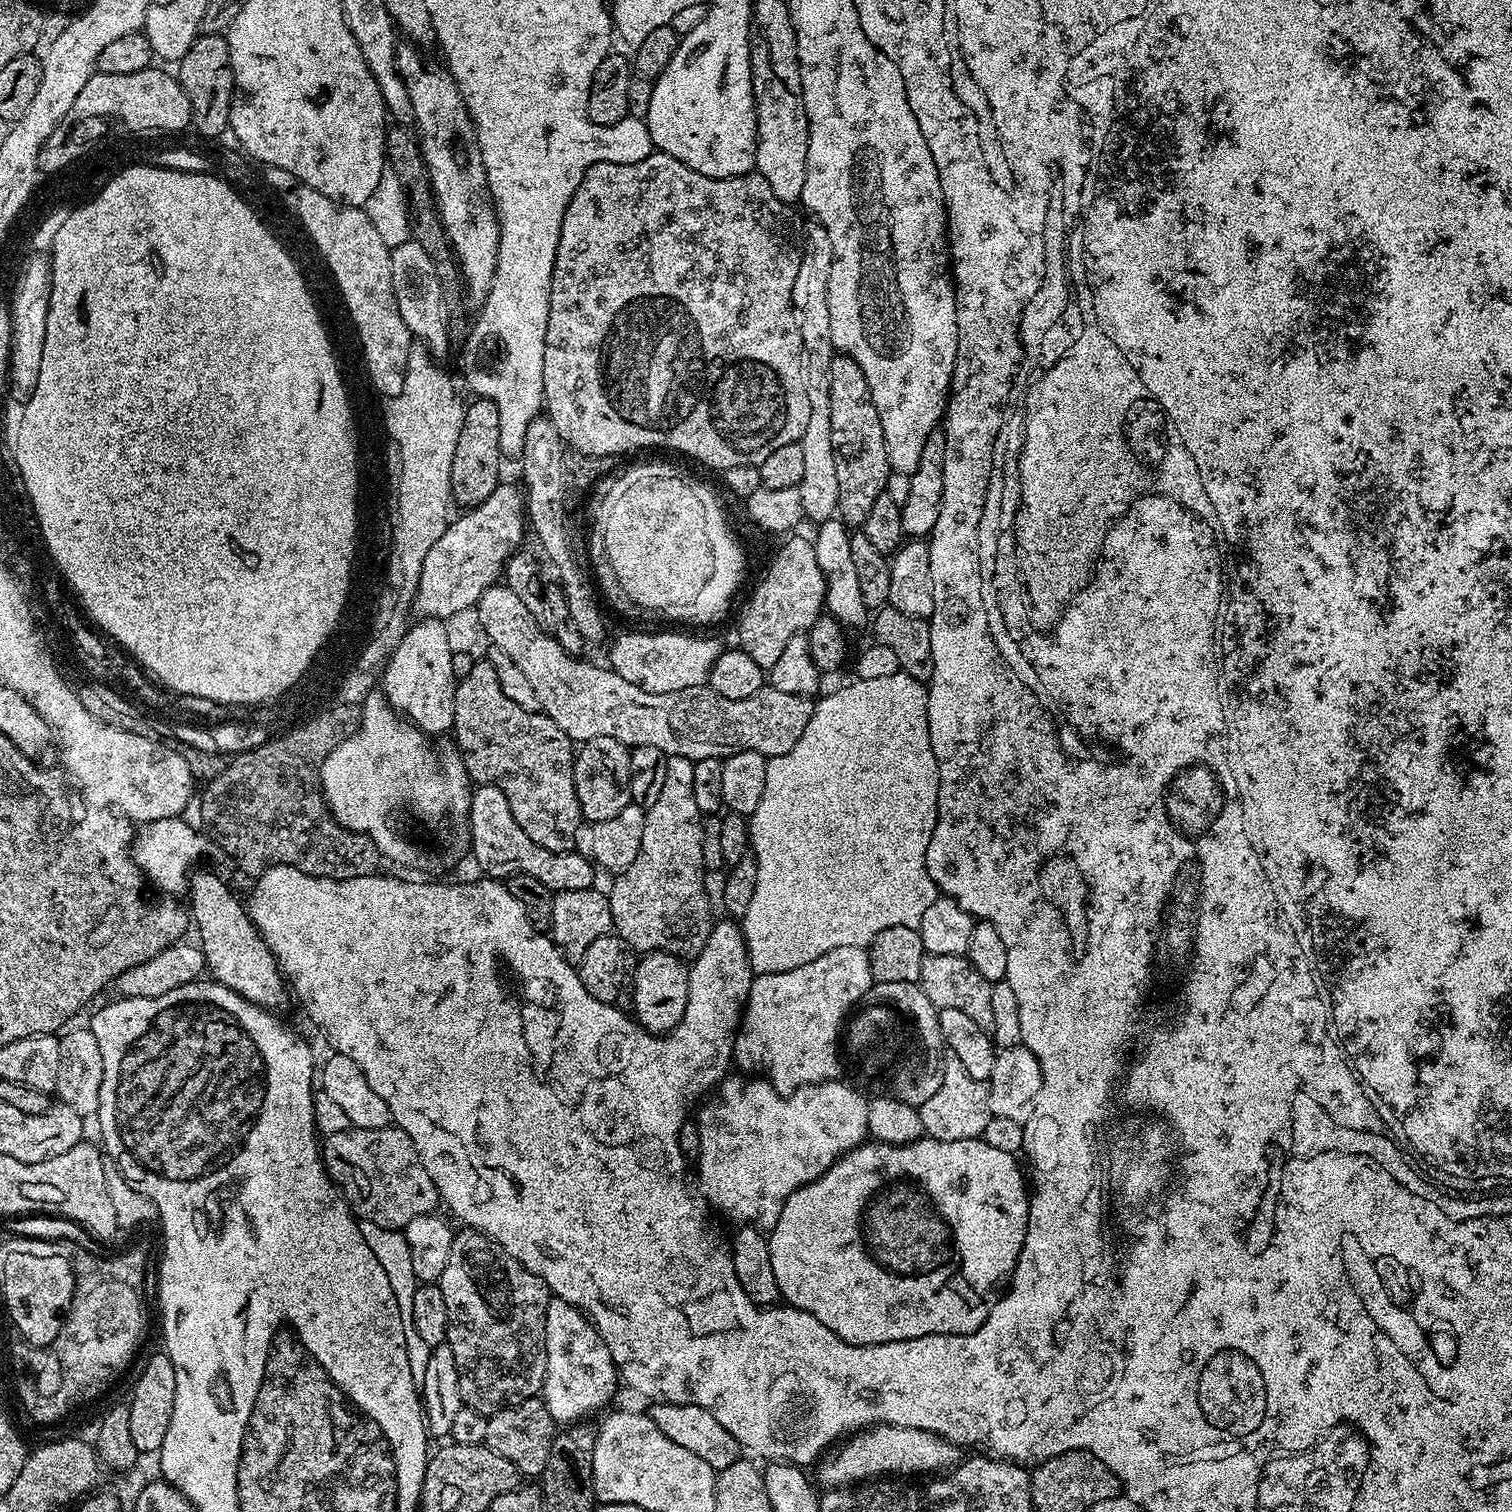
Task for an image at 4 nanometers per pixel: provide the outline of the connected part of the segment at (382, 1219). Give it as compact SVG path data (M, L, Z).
M395 1126L350 1127L346 1132L323 1137L322 1159L328 1179L360 1220L402 1230L414 1218L437 1211L436 1187L406 1130Z

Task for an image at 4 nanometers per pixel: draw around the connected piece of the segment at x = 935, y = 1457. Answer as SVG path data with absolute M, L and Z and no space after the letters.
M878 1424L849 1435L839 1446L825 1452L815 1465L815 1479L821 1485L828 1484L824 1486L848 1486L853 1482L884 1478L889 1474L896 1478L916 1478L912 1476L918 1475L919 1472L936 1474L941 1470L951 1469L960 1463L960 1452L961 1449L957 1445L934 1435L933 1432L899 1428L893 1424Z

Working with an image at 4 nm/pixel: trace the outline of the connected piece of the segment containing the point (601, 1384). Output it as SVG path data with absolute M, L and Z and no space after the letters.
M549 1299L546 1310L546 1378L542 1399L546 1410L550 1410L550 1418L557 1425L569 1426L587 1421L590 1418L587 1416L595 1412L603 1413L616 1392L616 1384L616 1364L591 1320L565 1300Z

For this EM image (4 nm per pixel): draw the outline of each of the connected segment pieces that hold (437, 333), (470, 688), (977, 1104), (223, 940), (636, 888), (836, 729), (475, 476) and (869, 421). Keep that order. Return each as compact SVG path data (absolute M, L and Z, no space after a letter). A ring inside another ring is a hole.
M409 238L402 246L392 249L390 258L390 274L394 278L394 298L398 302L398 314L402 314L402 322L406 324L413 337L434 358L441 358L448 352L448 322L442 298L442 286L438 282L438 274L434 270L434 262L418 242Z
M486 658L477 659L473 670L458 680L454 694L454 718L451 731L456 732L455 747L464 759L468 771L468 779L473 785L493 784L506 794L506 802L510 802L510 814L514 814L514 822L522 826L523 832L538 846L546 846L551 852L573 851L576 831L582 825L578 794L574 790L574 741L543 711L531 712L522 710L518 702L510 702L506 694L502 694L502 686L498 686L498 676L494 674L494 666Z
M949 1055L943 1061L938 1090L919 1108L924 1127L924 1136L942 1142L975 1140L983 1137L986 1122L993 1116L990 1110L988 1085L983 1080L970 1078L958 1058Z
M197 871L190 880L190 893L192 892L192 908L190 907L190 920L194 925L194 932L198 937L198 943L204 952L204 963L211 979L217 984L226 986L234 990L242 998L254 1002L259 1008L269 1010L280 1010L288 1004L290 1000L290 988L284 978L284 973L276 965L276 959L271 950L266 946L264 939L260 937L260 931L256 929L256 924L248 915L248 909L243 899L239 900L234 893L228 889L228 884L220 876L215 876L212 872Z
M670 756L658 799L644 813L642 846L638 858L634 858L628 869L613 879L616 881L612 884L612 892L607 893L615 935L629 949L637 948L640 954L669 952L681 958L695 958L706 946L714 919L707 905L706 890L703 889L706 871L702 862L703 833L702 814L698 810L698 802L694 802L694 763L685 756Z
M902 671L889 674L886 678L856 678L853 681L853 684L829 696L821 695L815 701L810 722L806 722L806 730L802 730L802 738L798 738L798 742L794 742L793 748L786 750L786 754L771 757L766 766L766 787L762 790L762 799L758 801L758 810L754 810L748 820L750 852L757 864L757 882L750 906L742 917L742 927L753 973L774 974L794 970L798 966L806 966L806 962L814 962L814 958L835 948L867 949L872 939L882 934L882 930L886 930L890 924L919 926L928 902L936 900L938 895L936 883L926 870L926 846L930 846L930 834L934 834L940 785L938 762L930 746L928 689L921 681Z
M476 398L473 401L473 404L469 403L465 407L462 431L458 434L458 446L454 450L454 462L450 466L453 501L457 505L459 503L466 504L464 506L475 506L486 502L486 498L490 498L490 494L494 494L494 490L502 482L502 476L500 476L502 457L500 455L500 443L498 442L502 422L498 418L498 406L494 406L494 402L483 398Z
M843 354L833 355L830 362L830 440L837 467L838 502L837 515L849 529L863 527L874 501L885 491L892 473L886 454L885 435L881 419L872 401L866 374Z

